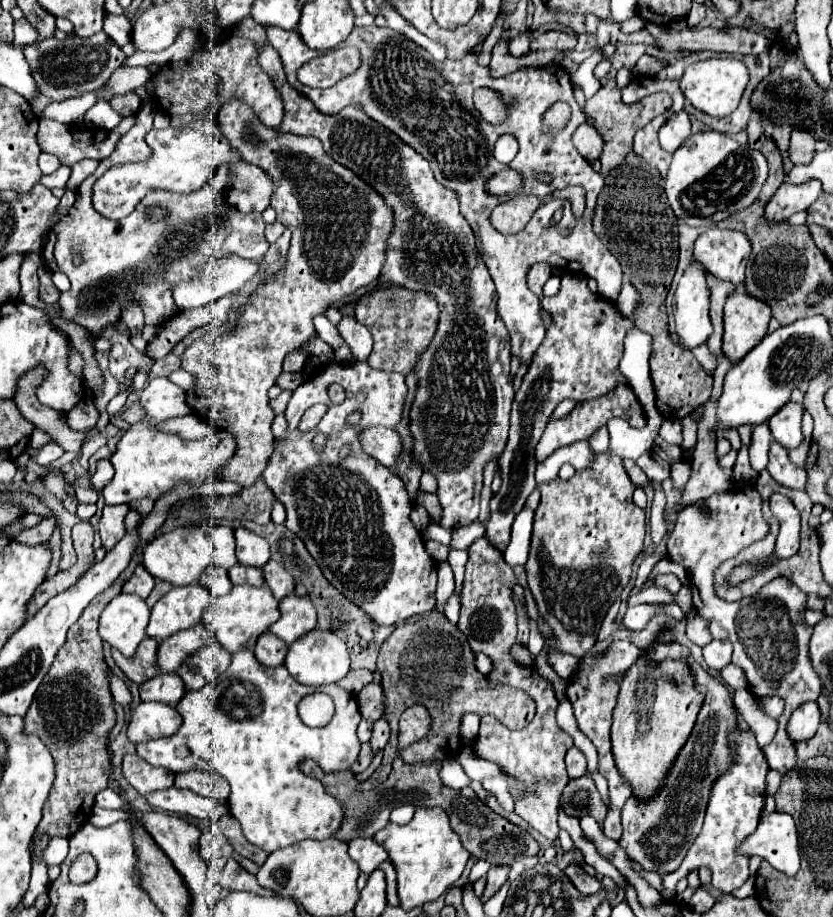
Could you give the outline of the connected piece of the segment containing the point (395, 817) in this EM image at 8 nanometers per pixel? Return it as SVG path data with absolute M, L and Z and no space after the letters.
M396 806L390 814L390 822L404 826L414 818L414 810L416 810L416 806Z

